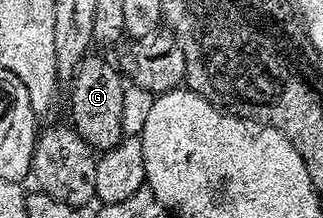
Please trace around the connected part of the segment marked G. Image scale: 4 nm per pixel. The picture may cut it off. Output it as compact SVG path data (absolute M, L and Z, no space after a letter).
M87 55L77 64L69 89L69 109L73 112L72 128L94 151L104 151L118 145L122 139L123 95L127 88L122 74L109 61Z

